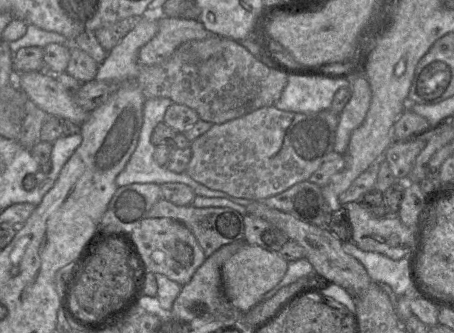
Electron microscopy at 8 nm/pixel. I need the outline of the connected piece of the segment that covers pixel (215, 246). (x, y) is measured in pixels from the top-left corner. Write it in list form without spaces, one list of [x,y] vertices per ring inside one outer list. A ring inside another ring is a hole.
[[[161,198],[152,206],[147,218],[171,218],[185,225],[197,239],[206,258],[224,245],[243,241],[244,238],[244,217],[227,207],[198,208],[192,205],[177,206]]]

